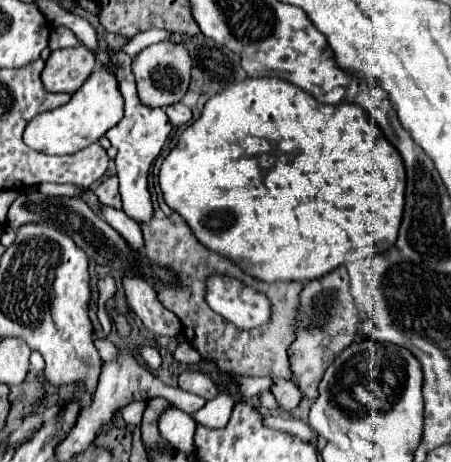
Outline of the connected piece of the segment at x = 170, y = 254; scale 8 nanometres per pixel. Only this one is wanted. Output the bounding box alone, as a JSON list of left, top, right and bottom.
[143,214,295,380]

